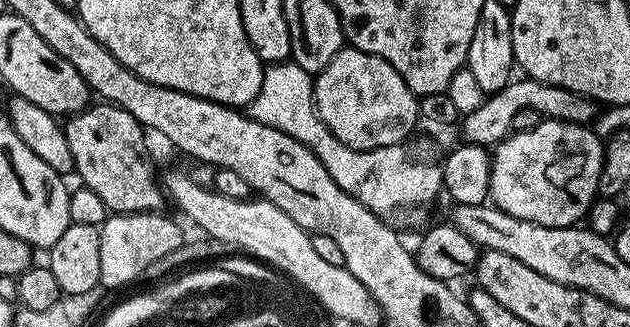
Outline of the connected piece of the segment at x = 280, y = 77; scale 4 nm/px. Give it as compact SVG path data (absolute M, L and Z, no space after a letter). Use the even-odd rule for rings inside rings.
M292 62L271 64L263 71L260 94L256 94L248 106L248 114L256 122L264 122L312 150L312 154L320 158L324 170L328 170L332 182L336 182L340 190L352 194L364 207L371 208L377 216L391 218L397 212L422 208L443 191L442 165L437 159L434 161L433 154L422 144L393 144L376 150L352 150L352 146L344 146L344 142L324 126L316 110L314 76Z

